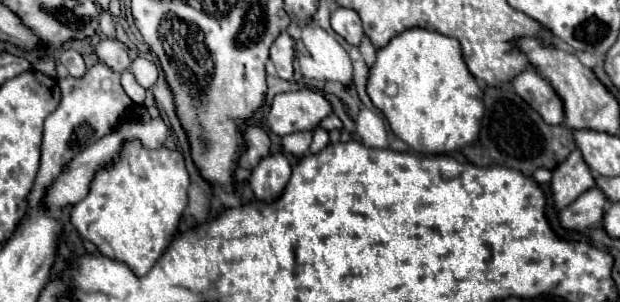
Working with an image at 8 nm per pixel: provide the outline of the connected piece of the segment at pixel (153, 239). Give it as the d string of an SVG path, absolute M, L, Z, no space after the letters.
M133 141L123 147L117 163L109 165L107 169L101 169L95 175L89 195L73 207L71 223L75 225L75 229L83 239L91 241L99 249L101 255L125 263L137 277L143 277L175 239L183 211L187 209L187 189L189 189L189 175L185 169L183 155L179 151L171 151L167 147L145 151L141 143Z

